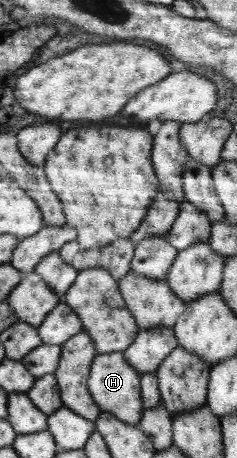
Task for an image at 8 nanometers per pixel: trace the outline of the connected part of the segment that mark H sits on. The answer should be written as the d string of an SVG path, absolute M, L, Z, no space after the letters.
M124 352L100 353L90 368L88 376L88 391L93 395L94 403L105 412L112 413L114 417L126 421L128 425L140 424L144 415L142 397L140 397L141 375L128 361L124 359Z

